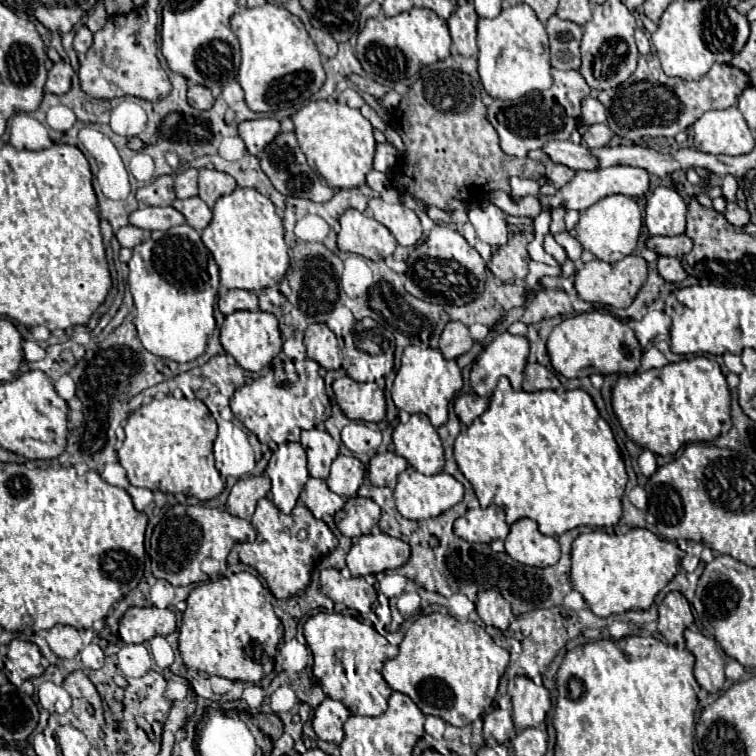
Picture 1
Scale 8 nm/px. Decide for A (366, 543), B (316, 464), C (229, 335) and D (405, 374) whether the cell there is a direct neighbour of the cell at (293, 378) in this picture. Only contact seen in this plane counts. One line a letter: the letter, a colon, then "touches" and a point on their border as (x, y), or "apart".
A: apart
B: touches (304, 430)
C: touches (273, 359)
D: apart

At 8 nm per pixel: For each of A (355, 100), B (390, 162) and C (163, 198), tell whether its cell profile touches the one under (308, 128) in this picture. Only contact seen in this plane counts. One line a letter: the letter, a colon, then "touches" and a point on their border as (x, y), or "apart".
A: touches (347, 105)
B: touches (374, 155)
C: apart

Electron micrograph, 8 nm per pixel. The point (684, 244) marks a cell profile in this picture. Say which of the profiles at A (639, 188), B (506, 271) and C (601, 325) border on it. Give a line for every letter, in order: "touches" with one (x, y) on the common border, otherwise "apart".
A: apart
B: apart
C: apart

